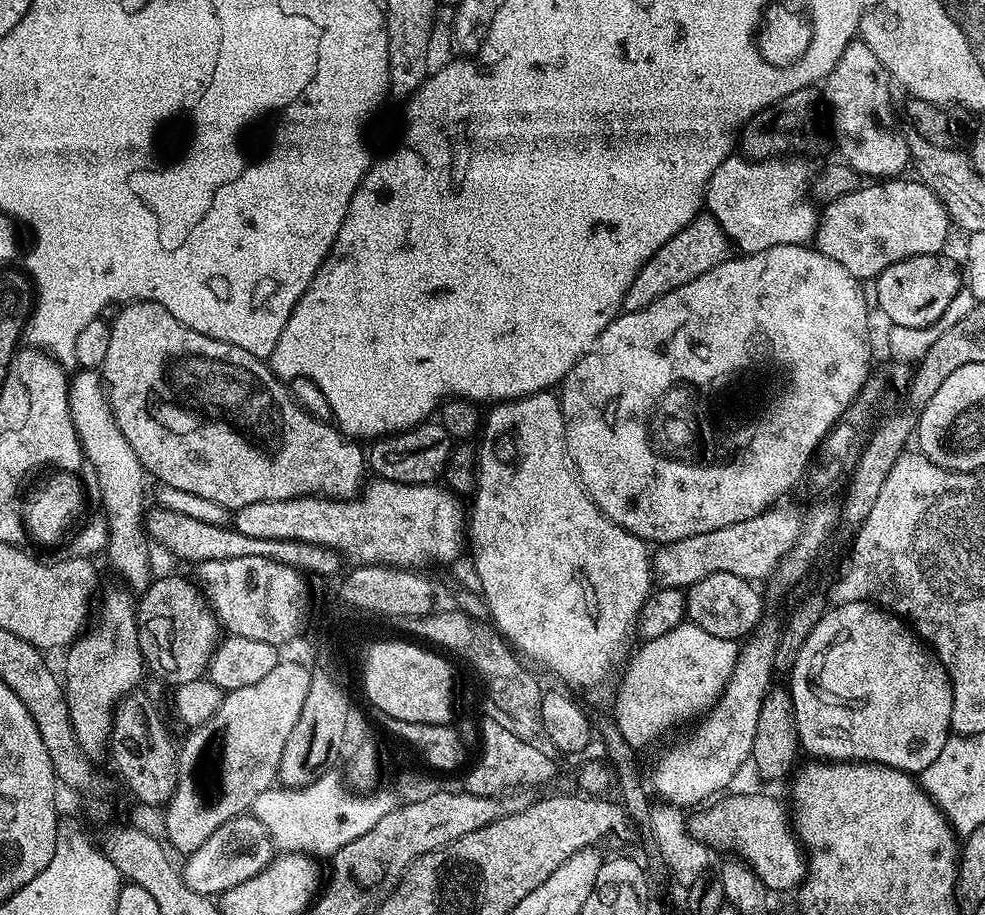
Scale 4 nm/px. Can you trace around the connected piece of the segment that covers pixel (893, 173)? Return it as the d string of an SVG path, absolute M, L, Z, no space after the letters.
M859 38L851 40L846 50L842 50L842 58L838 58L834 70L822 82L823 99L825 96L832 107L832 132L840 147L839 159L864 178L896 178L910 164L904 132L896 129L888 105L892 100L888 84L890 77L882 62L878 62L878 54Z

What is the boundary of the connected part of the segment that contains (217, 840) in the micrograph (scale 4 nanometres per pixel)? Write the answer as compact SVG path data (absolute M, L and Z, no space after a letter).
M251 814L235 816L230 822L218 826L218 830L198 846L198 850L187 856L182 864L182 875L190 890L215 898L221 892L238 886L238 882L257 876L271 863L273 855L274 845L266 826Z

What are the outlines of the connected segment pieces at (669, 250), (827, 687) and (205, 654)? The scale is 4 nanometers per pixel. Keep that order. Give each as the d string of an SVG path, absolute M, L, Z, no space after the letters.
M707 214L695 216L687 226L678 230L678 234L674 234L674 238L670 238L670 242L666 242L666 246L662 246L662 250L658 250L658 254L654 254L654 258L650 258L650 262L646 262L646 266L642 266L642 270L638 270L634 282L630 282L630 290L626 290L624 295L623 311L642 310L650 306L650 302L670 294L670 290L678 290L678 286L694 282L694 278L714 270L714 266L729 259L728 248L728 235L714 217Z
M867 600L838 604L825 611L818 626L814 626L814 630L810 630L810 638L806 638L806 642L798 654L798 662L794 662L790 677L790 691L794 702L794 718L801 749L812 755L809 757L819 758L824 762L884 764L885 767L896 768L900 772L919 774L926 770L926 766L930 766L930 762L934 762L934 758L938 758L938 754L942 754L942 746L946 746L952 732L952 683L948 672L905 621L889 612L887 608L881 608L879 604Z
M164 576L153 579L138 600L136 610L136 625L138 626L138 646L142 650L145 669L152 672L160 680L165 680L169 686L185 684L201 679L208 668L212 651L218 643L218 621L208 603L202 597L201 591L193 584L178 576Z

